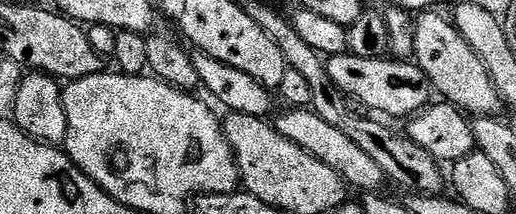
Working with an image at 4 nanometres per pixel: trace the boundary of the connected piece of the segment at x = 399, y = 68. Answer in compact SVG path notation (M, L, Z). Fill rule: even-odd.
M333 54L327 59L328 75L333 84L351 101L360 102L369 111L381 110L392 118L407 119L429 105L430 83L419 66L408 60L362 60L353 54Z

